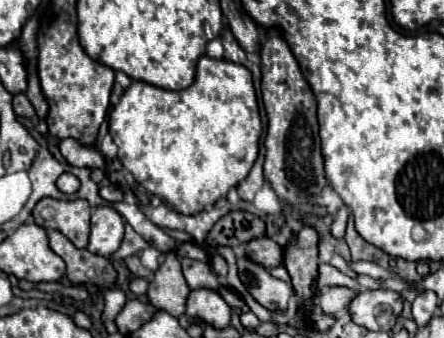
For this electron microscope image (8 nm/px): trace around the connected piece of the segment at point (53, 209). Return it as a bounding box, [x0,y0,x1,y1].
[33,198,91,248]

